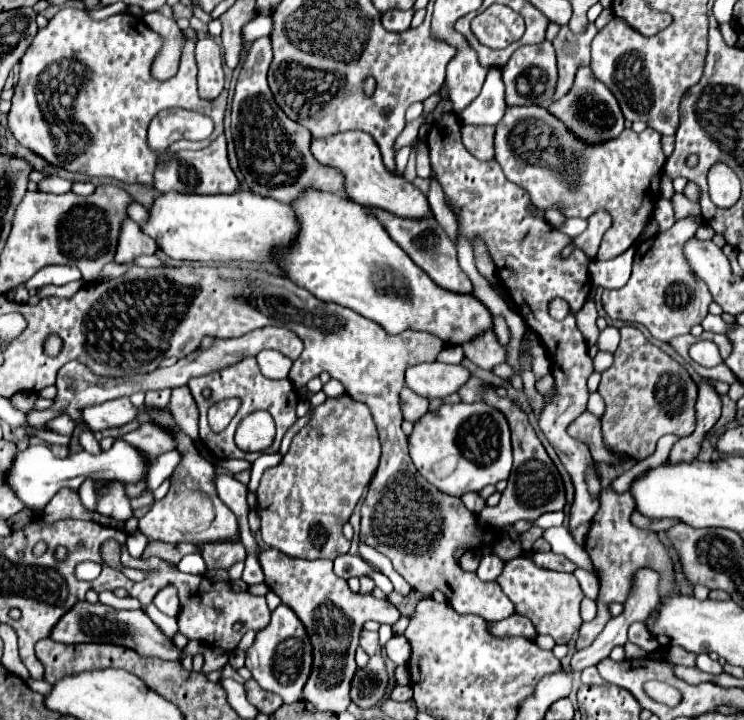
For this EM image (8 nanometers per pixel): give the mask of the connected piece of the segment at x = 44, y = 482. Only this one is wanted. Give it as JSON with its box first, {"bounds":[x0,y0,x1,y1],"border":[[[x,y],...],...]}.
{"bounds":[4,443,150,511],"border":[[[114,443],[110,451],[92,455],[86,451],[72,453],[64,459],[58,459],[52,455],[52,451],[46,445],[30,445],[24,451],[16,453],[12,467],[4,473],[4,483],[10,487],[10,491],[26,505],[30,511],[44,511],[44,507],[50,503],[50,499],[62,489],[78,489],[84,479],[118,479],[118,481],[132,481],[132,479],[142,479],[144,473],[148,473],[150,465],[128,447],[128,443]]]}

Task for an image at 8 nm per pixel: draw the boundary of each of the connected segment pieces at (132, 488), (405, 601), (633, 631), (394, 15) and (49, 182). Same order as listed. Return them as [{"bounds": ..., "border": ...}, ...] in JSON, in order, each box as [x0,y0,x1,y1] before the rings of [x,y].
[{"bounds":[124,477,148,499],"border":[[[146,477],[144,481],[138,481],[138,483],[124,483],[124,489],[126,489],[126,497],[128,499],[134,499],[134,497],[140,497],[148,487],[146,487]]]},{"bounds":[388,591,430,619],"border":[[[394,591],[394,593],[388,595],[388,599],[390,599],[390,601],[398,607],[398,611],[400,611],[402,615],[406,615],[408,619],[412,619],[418,599],[422,601],[422,599],[426,599],[426,597],[430,597],[430,595],[424,595],[424,593],[420,593],[420,591],[410,591],[408,595],[402,595],[402,593]]]},{"bounds":[628,623,658,653],"border":[[[632,623],[630,629],[628,629],[628,641],[642,647],[644,651],[648,653],[654,653],[658,651],[658,643],[656,639],[652,639],[652,635],[648,635],[648,629],[646,629],[646,623]]]},{"bounds":[382,9,414,31],"border":[[[390,9],[382,15],[382,23],[388,31],[406,31],[406,29],[410,29],[412,15],[414,15],[414,9],[408,9],[408,11]]]},{"bounds":[38,177,72,193],"border":[[[44,177],[38,183],[38,191],[48,191],[48,193],[66,193],[66,191],[70,191],[70,187],[72,187],[72,183],[66,179],[60,179],[60,177]]]}]

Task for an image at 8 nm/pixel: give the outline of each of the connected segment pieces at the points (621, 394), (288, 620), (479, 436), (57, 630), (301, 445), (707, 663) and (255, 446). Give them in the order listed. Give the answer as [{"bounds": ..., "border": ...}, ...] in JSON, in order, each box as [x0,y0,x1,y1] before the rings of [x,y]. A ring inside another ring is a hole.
[{"bounds":[600,325,698,459],"border":[[[632,325],[620,329],[622,341],[614,353],[614,363],[602,373],[600,395],[606,401],[602,415],[604,445],[616,457],[646,459],[654,453],[660,437],[672,433],[676,437],[692,435],[696,427],[694,405],[698,399],[698,387],[690,379],[688,371],[656,345],[646,341],[642,331]]]},{"bounds":[246,605,312,703],"border":[[[280,605],[276,611],[272,611],[270,625],[256,633],[252,647],[246,651],[246,667],[250,669],[252,677],[262,689],[280,695],[284,703],[296,703],[304,697],[302,689],[312,671],[312,643],[306,635],[302,621],[290,607]],[[276,647],[278,647],[278,659],[276,659]]]},{"bounds":[408,401,512,497],"border":[[[484,401],[478,403],[456,403],[448,405],[444,403],[438,411],[428,411],[414,423],[414,431],[408,435],[408,453],[418,469],[418,473],[434,485],[438,491],[452,495],[452,497],[462,497],[464,493],[478,493],[486,485],[496,485],[502,479],[508,479],[510,469],[512,469],[512,445],[510,445],[510,429],[506,417],[486,405]]]},{"bounds":[50,603,182,661],"border":[[[76,603],[52,629],[50,635],[58,643],[114,643],[128,649],[134,649],[142,657],[158,657],[158,659],[170,659],[176,661],[182,655],[182,649],[178,649],[172,639],[168,639],[160,627],[144,613],[144,611],[118,611],[102,603]]]},{"bounds":[258,395,380,559],"border":[[[344,395],[338,399],[326,399],[324,405],[314,409],[308,425],[292,439],[288,453],[278,467],[266,469],[258,485],[258,513],[260,513],[261,537],[266,545],[302,559],[336,559],[348,553],[350,541],[342,535],[342,525],[350,519],[364,487],[370,483],[380,461],[380,441],[372,415],[364,403]]]},{"bounds":[696,653,722,673],"border":[[[706,653],[696,657],[696,667],[700,667],[704,673],[722,673],[722,665],[718,661],[712,661]]]},{"bounds":[234,411,274,451],"border":[[[256,411],[238,423],[234,441],[244,451],[264,451],[274,441],[274,423],[268,411]]]}]

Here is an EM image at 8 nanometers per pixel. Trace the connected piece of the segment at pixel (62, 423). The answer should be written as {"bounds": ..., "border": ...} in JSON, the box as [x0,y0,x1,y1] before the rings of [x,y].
{"bounds":[48,415,74,435],"border":[[[66,415],[66,417],[56,417],[52,423],[48,423],[48,427],[52,429],[52,431],[56,431],[56,433],[62,433],[62,435],[72,435],[72,431],[74,431],[74,421]]]}

